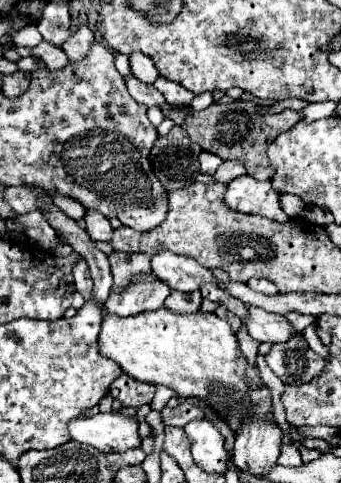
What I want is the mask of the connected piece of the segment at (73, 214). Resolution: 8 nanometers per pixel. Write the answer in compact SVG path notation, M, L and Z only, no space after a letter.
M55 195L53 197L53 203L71 219L81 219L85 215L85 209L79 201L75 201L73 197L67 197L67 195Z

